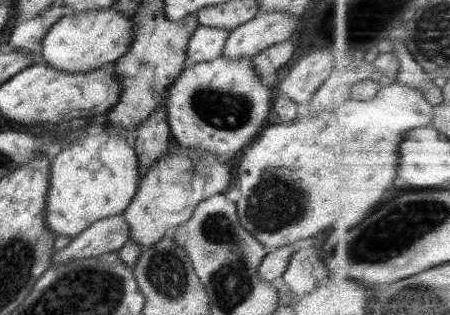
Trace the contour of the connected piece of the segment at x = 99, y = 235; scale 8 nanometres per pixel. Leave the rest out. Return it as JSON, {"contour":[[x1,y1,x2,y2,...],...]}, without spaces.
{"contour":[[122,214,97,220,62,250,55,251,52,266,118,251,130,240,130,235,129,224]]}

